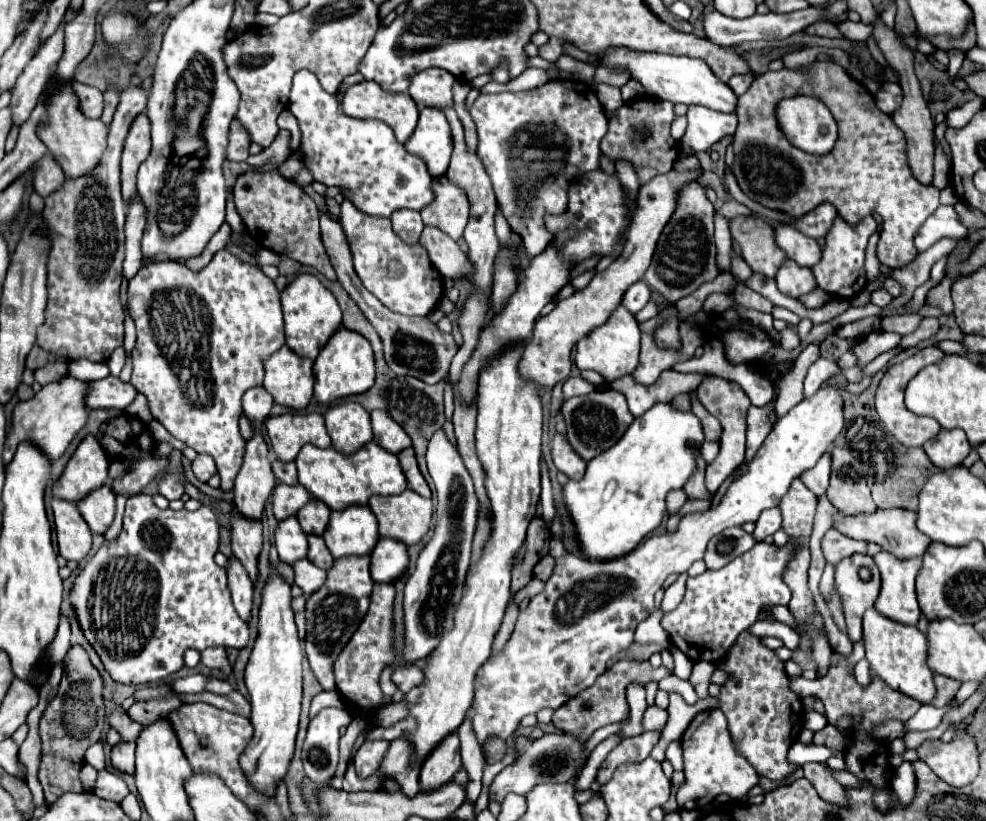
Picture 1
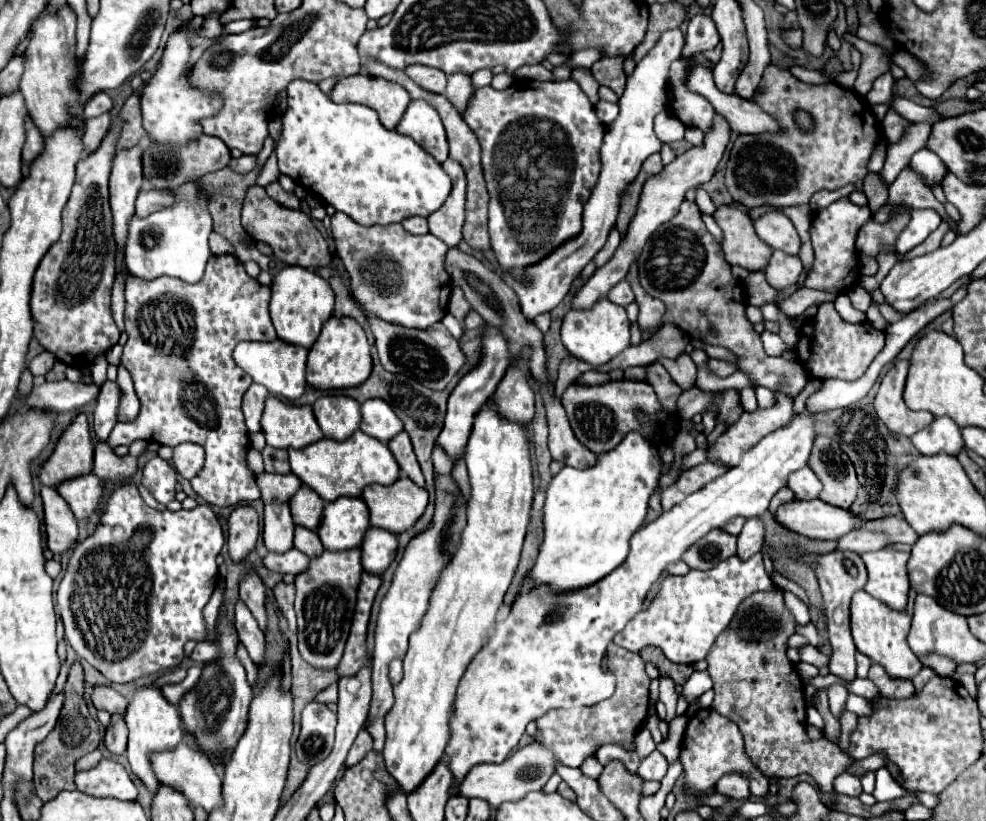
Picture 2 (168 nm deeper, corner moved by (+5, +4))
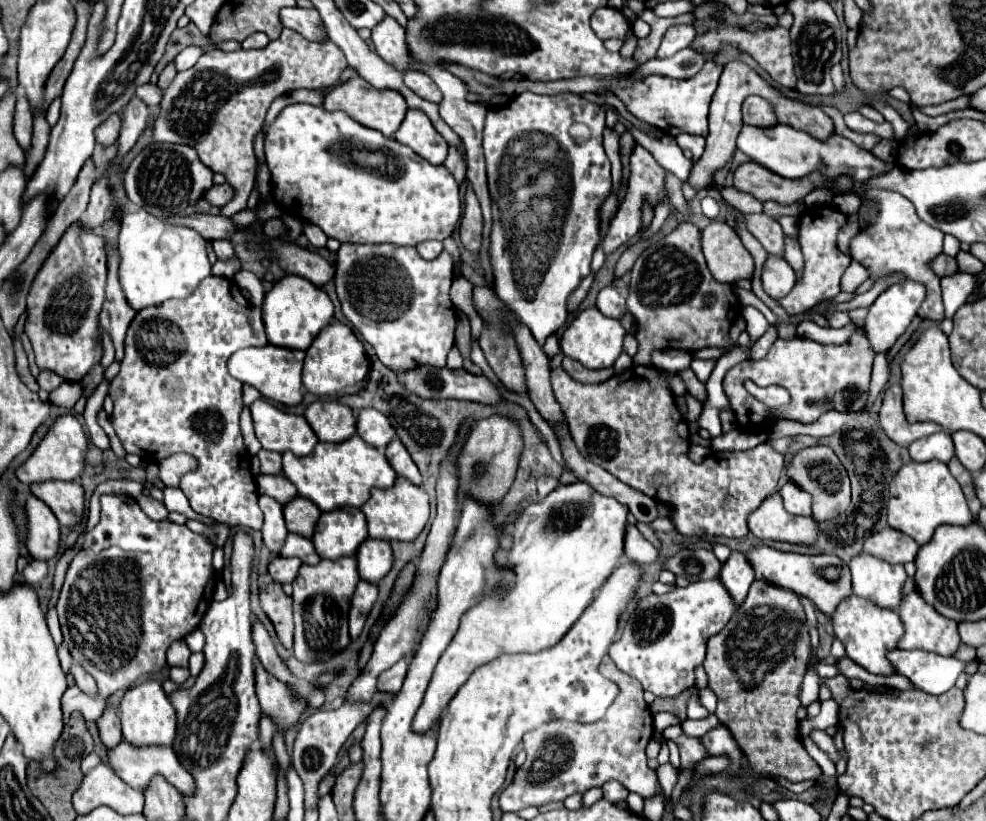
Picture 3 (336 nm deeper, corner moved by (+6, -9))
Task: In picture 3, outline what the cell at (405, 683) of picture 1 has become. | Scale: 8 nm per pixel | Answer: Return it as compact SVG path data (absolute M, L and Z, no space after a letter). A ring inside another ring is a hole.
M400 659L396 665L392 665L388 671L380 673L378 677L378 691L382 693L398 693L402 687L402 681L408 671L408 661Z

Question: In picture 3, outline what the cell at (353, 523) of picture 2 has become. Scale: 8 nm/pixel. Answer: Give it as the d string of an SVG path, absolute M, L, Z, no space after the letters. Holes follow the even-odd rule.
M340 507L320 515L312 543L322 559L338 559L354 555L366 537L368 529L364 513L360 509Z

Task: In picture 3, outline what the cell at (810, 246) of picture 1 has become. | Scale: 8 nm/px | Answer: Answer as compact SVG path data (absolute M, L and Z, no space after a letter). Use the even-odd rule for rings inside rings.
M764 213L744 215L744 221L748 231L762 243L762 247L768 253L774 253L780 257L784 255L784 233L778 221L774 221L772 217L764 217Z

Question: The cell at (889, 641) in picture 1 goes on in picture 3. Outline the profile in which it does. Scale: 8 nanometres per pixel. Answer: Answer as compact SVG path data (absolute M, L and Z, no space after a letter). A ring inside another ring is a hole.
M850 595L844 601L840 601L838 609L832 613L832 627L836 637L846 647L846 655L864 667L870 673L876 675L890 675L894 673L892 665L886 659L886 653L890 649L896 649L896 641L904 635L904 625L894 609L878 607L874 601L864 601L864 597Z

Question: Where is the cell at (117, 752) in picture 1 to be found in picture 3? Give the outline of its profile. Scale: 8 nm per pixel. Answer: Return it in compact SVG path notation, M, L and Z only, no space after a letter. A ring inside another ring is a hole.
M106 707L104 713L100 715L100 719L96 721L98 731L100 731L100 739L102 743L112 749L122 741L122 729L120 729L120 715L116 707Z

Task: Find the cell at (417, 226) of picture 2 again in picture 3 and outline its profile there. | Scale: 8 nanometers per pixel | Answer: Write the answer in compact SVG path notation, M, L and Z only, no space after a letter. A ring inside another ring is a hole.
M424 241L422 245L418 245L416 247L418 249L418 253L420 253L420 257L424 257L424 259L436 259L440 253L442 253L442 243L440 241Z

